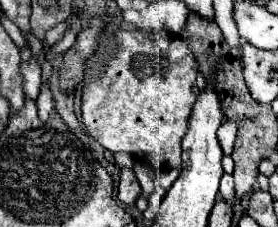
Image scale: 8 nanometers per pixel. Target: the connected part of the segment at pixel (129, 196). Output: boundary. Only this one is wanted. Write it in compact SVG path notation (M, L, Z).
M122 168L120 172L120 184L118 184L118 198L126 206L132 206L136 198L140 196L140 184L130 168Z

